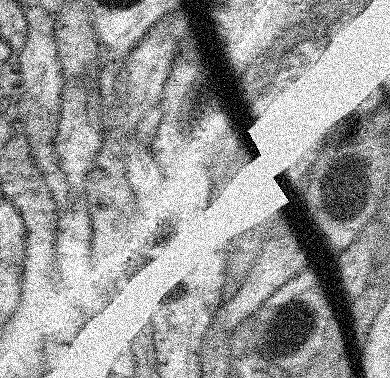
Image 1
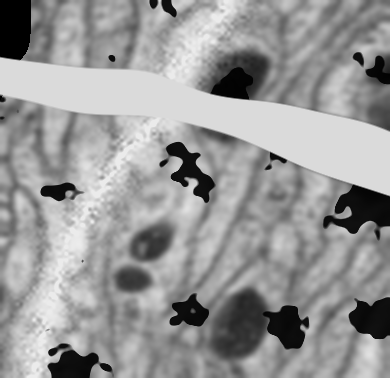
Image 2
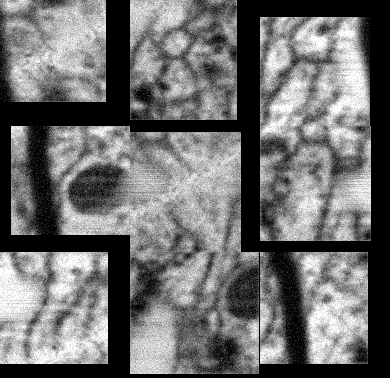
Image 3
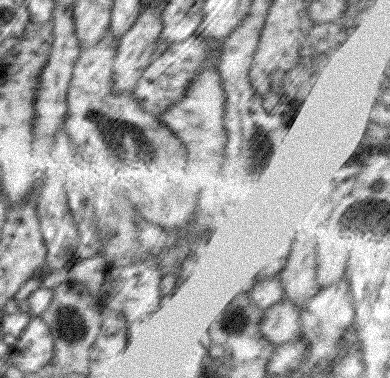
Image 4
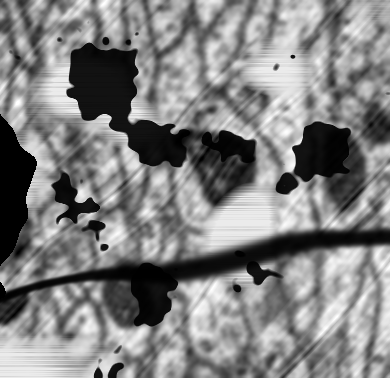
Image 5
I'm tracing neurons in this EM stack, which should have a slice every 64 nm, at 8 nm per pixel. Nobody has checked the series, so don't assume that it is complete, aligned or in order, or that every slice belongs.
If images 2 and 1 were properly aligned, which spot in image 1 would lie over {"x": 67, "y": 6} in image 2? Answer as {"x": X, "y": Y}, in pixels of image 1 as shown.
{"x": 34, "y": 42}

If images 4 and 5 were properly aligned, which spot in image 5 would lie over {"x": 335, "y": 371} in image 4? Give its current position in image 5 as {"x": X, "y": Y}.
{"x": 354, "y": 311}

